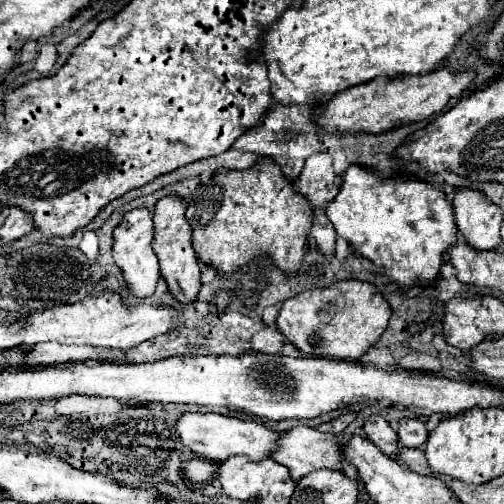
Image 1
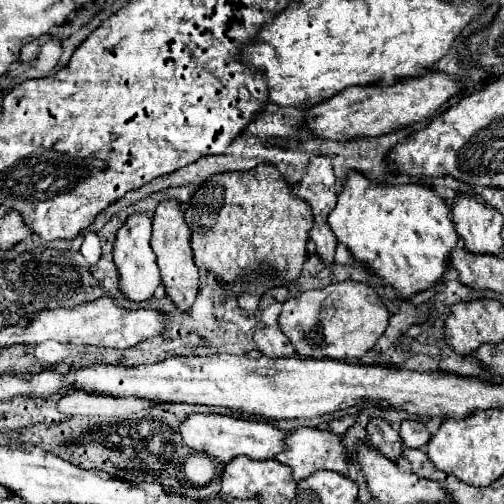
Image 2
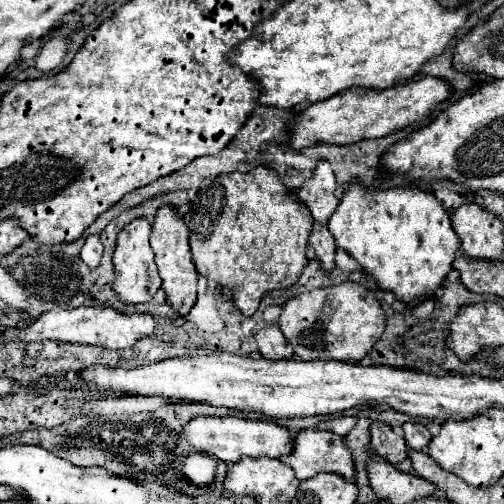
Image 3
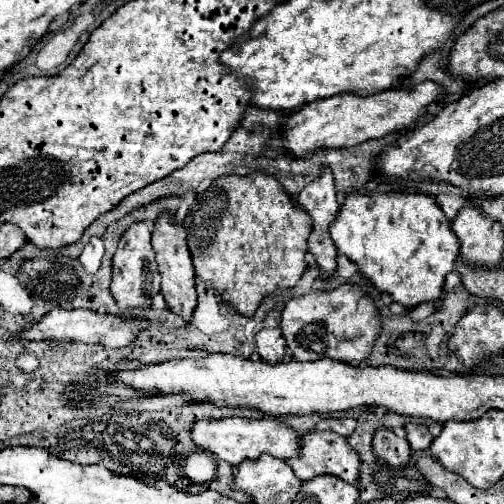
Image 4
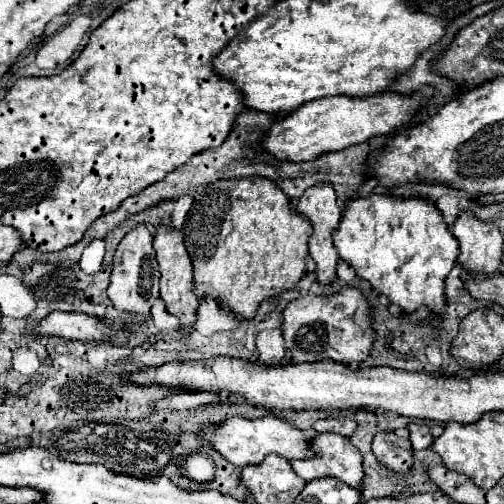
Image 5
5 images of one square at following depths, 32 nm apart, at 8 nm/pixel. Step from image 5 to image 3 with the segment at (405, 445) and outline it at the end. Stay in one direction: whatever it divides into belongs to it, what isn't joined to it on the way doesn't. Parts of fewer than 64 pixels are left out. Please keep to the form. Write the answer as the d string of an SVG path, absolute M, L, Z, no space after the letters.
M376 422L372 426L372 450L390 462L392 466L398 466L402 460L408 458L408 446L406 442L384 422Z

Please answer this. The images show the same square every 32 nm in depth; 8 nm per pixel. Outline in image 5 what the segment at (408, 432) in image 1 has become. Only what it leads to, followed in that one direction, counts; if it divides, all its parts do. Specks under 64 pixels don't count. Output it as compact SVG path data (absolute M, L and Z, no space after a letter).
M410 424L408 428L410 428L410 442L412 442L414 450L428 448L434 442L428 426L424 426L424 424Z

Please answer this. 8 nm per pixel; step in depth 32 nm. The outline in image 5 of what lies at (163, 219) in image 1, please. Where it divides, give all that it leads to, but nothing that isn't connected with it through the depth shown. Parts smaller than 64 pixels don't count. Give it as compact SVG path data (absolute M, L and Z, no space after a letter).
M158 228L156 238L154 238L154 250L156 250L156 260L160 266L160 298L166 304L166 310L174 316L180 318L180 330L184 336L190 334L194 322L196 322L196 310L198 310L198 300L192 292L192 264L190 256L184 248L184 234L168 228Z

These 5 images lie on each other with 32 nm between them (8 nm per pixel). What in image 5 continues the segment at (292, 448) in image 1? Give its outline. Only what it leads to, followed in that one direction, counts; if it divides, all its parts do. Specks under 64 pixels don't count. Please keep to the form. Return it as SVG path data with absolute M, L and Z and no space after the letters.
M318 434L314 438L314 452L318 452L318 456L292 460L292 468L300 478L310 482L332 476L356 490L362 490L362 454L350 444L348 438L336 434Z

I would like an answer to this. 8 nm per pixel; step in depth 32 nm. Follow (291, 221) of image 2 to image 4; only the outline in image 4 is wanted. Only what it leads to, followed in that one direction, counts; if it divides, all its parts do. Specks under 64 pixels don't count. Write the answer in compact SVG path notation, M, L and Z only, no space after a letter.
M254 172L250 176L222 176L212 182L210 188L196 196L196 204L184 218L184 228L188 232L188 250L192 254L196 282L204 282L206 290L224 296L224 302L246 318L254 316L262 298L268 294L296 286L306 270L304 256L308 252L306 244L312 232L312 220L296 208L294 198L280 188L274 176L264 172Z

